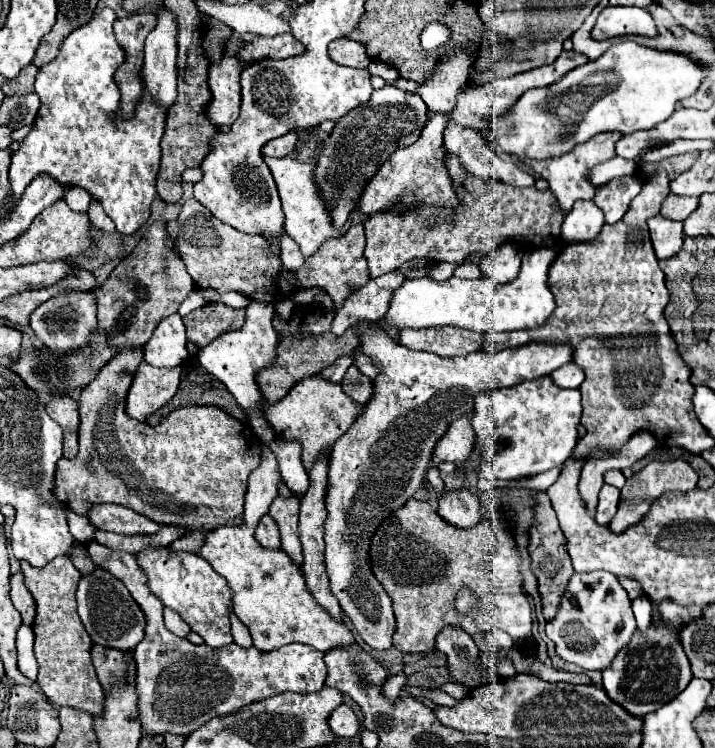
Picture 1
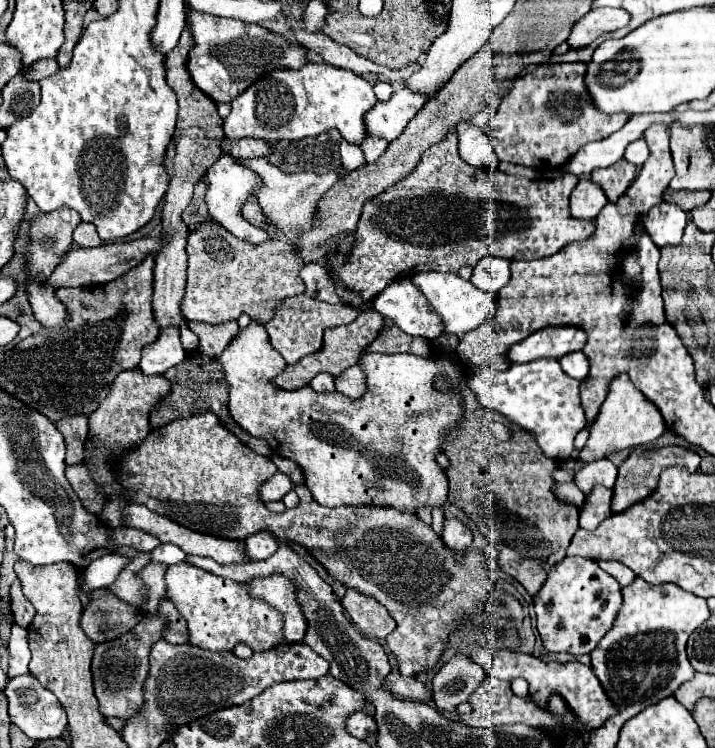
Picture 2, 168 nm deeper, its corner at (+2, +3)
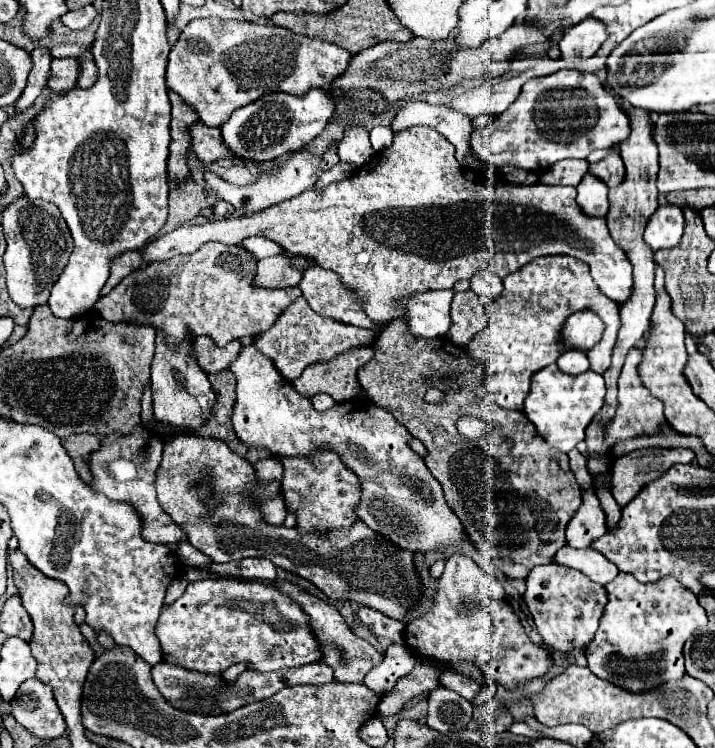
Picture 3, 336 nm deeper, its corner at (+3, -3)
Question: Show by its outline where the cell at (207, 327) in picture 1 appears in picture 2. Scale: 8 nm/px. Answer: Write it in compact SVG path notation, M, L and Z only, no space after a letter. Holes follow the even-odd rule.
M189 321L189 329L199 337L199 351L209 357L219 357L227 343L239 333L239 325L235 321L223 325L207 325L199 321Z

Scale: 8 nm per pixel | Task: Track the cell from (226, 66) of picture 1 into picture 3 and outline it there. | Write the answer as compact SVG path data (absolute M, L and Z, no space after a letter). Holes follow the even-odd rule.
M208 17L208 19L190 21L180 33L178 41L172 45L168 71L166 71L166 83L172 91L180 93L196 109L204 125L222 127L226 119L230 119L234 109L244 107L266 93L286 91L286 93L302 95L314 85L328 89L332 79L340 77L348 69L350 59L352 55L346 49L340 49L322 39L296 35L284 27L258 25L258 23L248 23L248 21L224 21L224 19Z

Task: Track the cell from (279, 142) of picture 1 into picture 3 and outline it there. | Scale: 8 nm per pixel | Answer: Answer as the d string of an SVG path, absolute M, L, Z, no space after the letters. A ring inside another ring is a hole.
M202 123L192 127L192 151L204 163L216 163L218 159L236 159L236 153L224 143L220 129L210 129Z

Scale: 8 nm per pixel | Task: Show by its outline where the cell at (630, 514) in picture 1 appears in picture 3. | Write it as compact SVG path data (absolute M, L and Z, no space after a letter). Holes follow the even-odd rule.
M636 449L614 461L610 491L616 503L620 507L626 507L646 483L658 479L666 469L670 469L678 461L692 463L694 457L696 455L690 449Z

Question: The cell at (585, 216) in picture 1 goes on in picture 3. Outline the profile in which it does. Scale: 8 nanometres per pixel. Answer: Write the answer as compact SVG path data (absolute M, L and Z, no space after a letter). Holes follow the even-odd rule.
M586 173L586 177L578 185L576 203L580 205L582 213L588 217L606 217L608 213L608 189L602 181L594 175Z

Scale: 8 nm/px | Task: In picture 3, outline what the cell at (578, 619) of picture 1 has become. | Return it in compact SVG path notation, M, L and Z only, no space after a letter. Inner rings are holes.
M550 563L538 565L530 571L530 577L526 579L526 593L522 595L522 599L528 605L530 615L534 617L544 645L552 651L574 651L586 649L586 645L594 639L598 621L608 601L608 593L604 585L590 581L590 577L586 577L582 571Z

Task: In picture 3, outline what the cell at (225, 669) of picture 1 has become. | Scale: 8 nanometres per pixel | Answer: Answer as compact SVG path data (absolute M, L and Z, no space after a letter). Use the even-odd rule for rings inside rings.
M160 661L158 665L152 667L152 679L156 683L156 689L162 693L162 697L176 709L186 711L186 713L230 713L236 711L238 707L244 707L254 701L262 701L274 693L278 693L282 687L292 687L292 685L324 685L334 681L332 677L332 667L328 667L322 661L314 661L302 667L290 667L290 669L278 669L270 673L258 673L252 669L246 669L244 673L238 675L234 683L224 681L222 675L212 675L212 673L202 673L202 671L192 671L180 665L170 665L166 661Z

